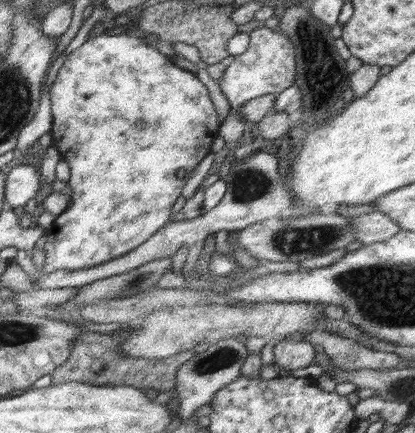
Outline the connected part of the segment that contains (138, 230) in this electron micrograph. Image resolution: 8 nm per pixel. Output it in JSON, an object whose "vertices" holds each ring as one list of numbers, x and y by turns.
{"vertices":[[133,33,120,36,103,34,92,37,66,56,63,62,64,64,59,69,49,92,53,115,50,134,52,145,56,147,61,159,66,161,70,168,67,190,71,203,54,220,52,229,47,231,46,237,48,238,44,246,45,262,39,268,44,273,52,273,56,270,79,270,80,268,100,265,132,251,150,239,159,229,169,223,172,206,180,197,182,189,188,181,181,174,186,176,192,174,198,163,211,152,211,145,214,143,214,139,219,136,219,129,222,127,222,123,218,122,218,114,204,83,197,78,195,73,176,66,170,58,160,53,154,46,149,45,141,34]]}

